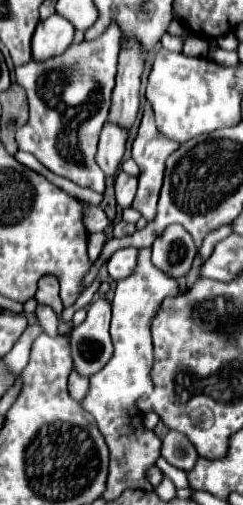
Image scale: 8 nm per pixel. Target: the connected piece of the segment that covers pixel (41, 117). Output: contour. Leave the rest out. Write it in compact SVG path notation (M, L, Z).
M110 21L106 31L92 41L72 43L66 53L46 61L30 61L16 67L16 81L26 89L30 119L18 129L18 147L38 157L52 173L62 175L80 187L104 193L106 175L96 163L96 145L100 129L108 119L110 95L116 77L116 59L120 49L120 29Z

